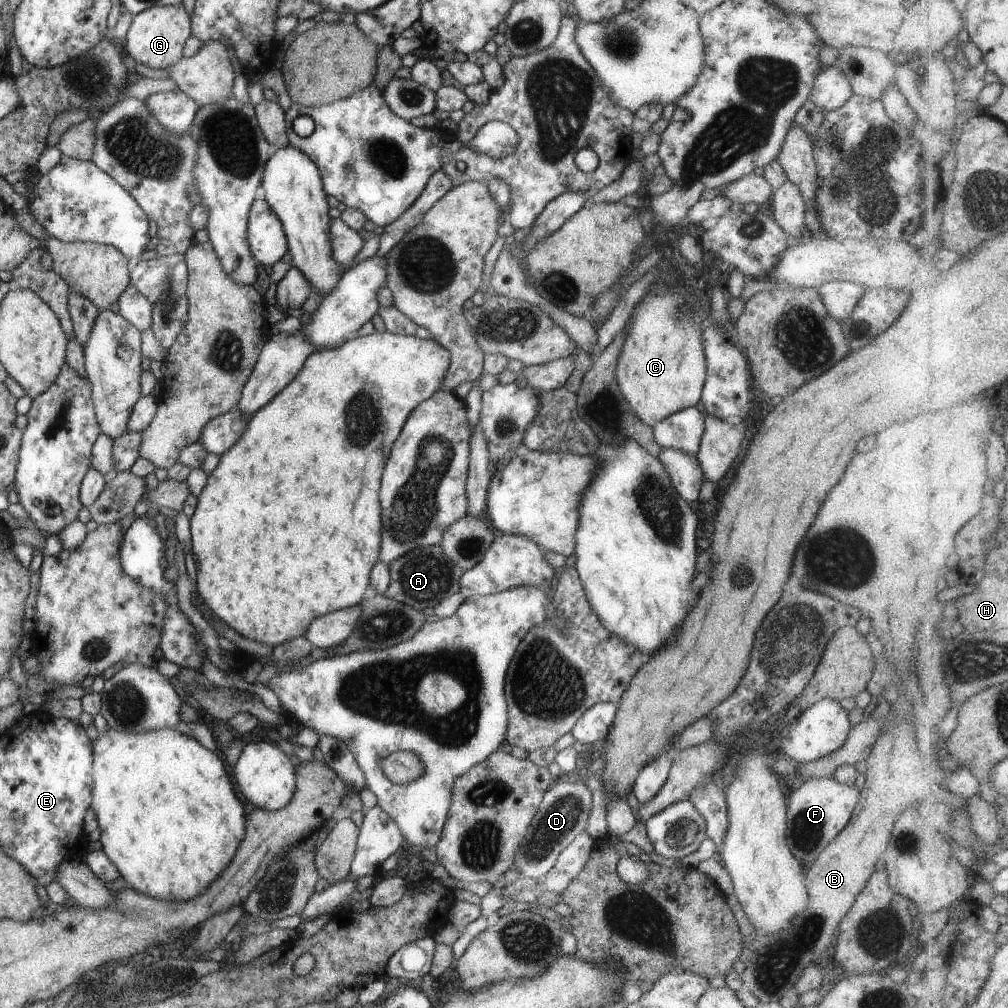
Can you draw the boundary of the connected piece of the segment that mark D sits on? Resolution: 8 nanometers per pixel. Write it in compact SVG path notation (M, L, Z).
M561 778L545 791L535 814L529 821L523 838L521 838L519 850L515 852L515 858L513 858L512 866L517 868L517 872L521 876L529 878L543 876L555 864L559 852L584 830L591 808L591 792L589 790L589 787L582 784L580 780L568 782Z

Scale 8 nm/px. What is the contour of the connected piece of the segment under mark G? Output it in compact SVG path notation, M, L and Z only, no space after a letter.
M152 6L132 15L125 34L123 51L129 62L139 62L147 68L167 68L182 57L182 46L190 35L190 17L179 6Z

